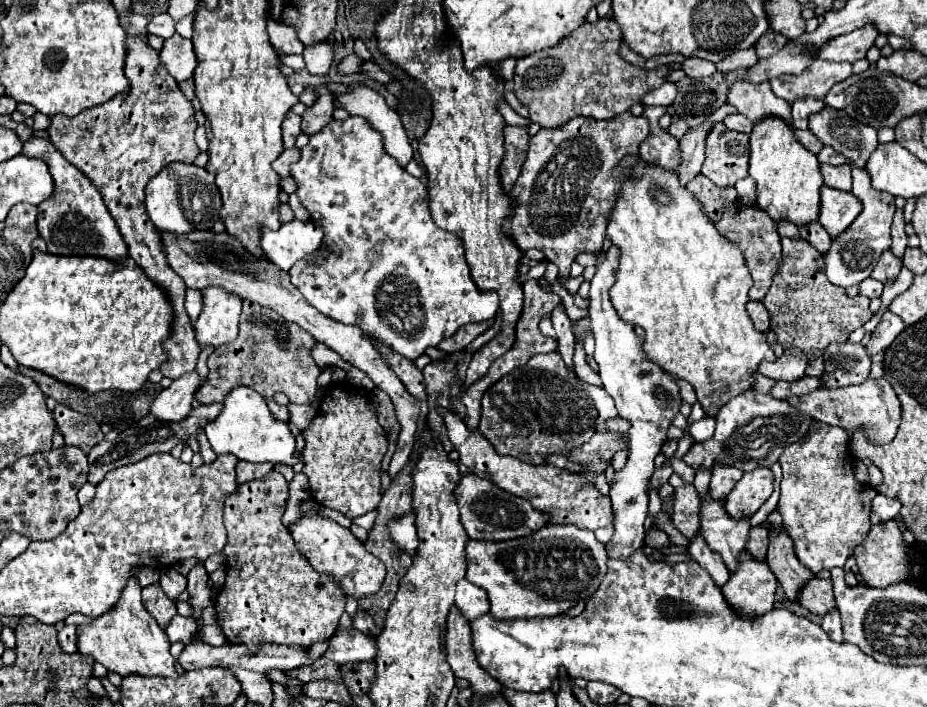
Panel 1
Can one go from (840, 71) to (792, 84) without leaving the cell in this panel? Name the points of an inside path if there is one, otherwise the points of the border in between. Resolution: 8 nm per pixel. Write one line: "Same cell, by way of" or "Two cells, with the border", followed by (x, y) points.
Same cell, by way of (816, 76)

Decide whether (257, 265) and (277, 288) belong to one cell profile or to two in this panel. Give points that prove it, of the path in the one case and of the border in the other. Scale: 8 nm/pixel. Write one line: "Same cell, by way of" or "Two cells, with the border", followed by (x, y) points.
Same cell, by way of (267, 278)

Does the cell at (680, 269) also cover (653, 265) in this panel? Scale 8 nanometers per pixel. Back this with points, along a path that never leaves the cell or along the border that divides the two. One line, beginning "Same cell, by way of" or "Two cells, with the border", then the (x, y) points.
Same cell, by way of (660, 264)

